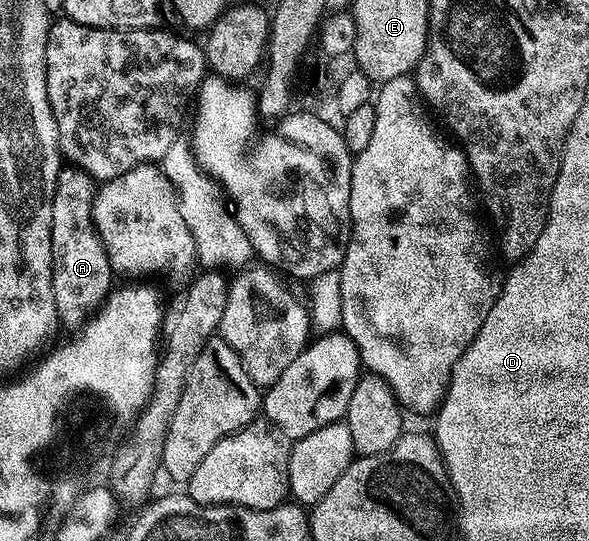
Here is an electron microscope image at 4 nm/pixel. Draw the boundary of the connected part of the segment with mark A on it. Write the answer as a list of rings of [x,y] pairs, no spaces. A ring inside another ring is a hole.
[[[77,167],[61,168],[56,186],[54,187],[54,199],[50,211],[50,243],[51,251],[51,287],[54,288],[54,301],[57,318],[64,324],[81,324],[88,314],[91,314],[108,296],[113,288],[114,270],[109,262],[108,249],[104,245],[94,221],[94,209],[96,207],[96,193],[98,182],[84,169]]]

